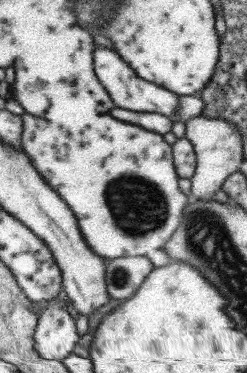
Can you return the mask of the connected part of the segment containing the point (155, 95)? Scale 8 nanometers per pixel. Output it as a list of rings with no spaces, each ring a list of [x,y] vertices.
[[[95,43],[95,49],[93,49],[93,69],[103,88],[111,96],[115,107],[141,113],[159,113],[169,117],[173,122],[176,121],[175,113],[179,109],[180,95],[172,93],[163,87],[158,87],[150,83],[151,81],[141,79],[123,61],[123,57],[116,51],[113,51],[113,49]]]

